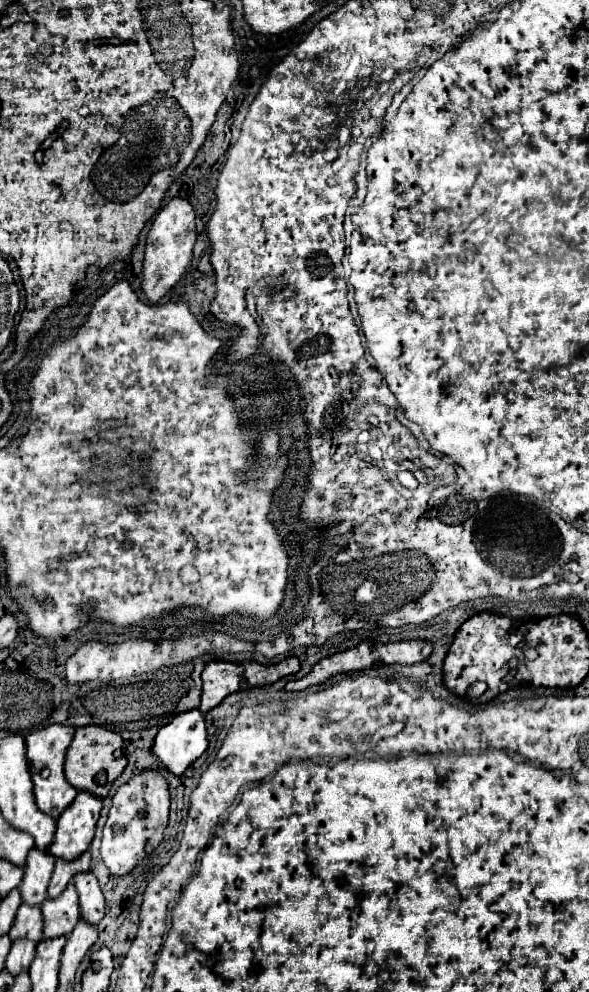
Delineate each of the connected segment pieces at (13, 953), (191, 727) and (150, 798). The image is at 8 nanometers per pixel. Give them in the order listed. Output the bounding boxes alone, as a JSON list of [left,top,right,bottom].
[[6,940,36,976],[152,710,208,776],[100,772,168,876]]

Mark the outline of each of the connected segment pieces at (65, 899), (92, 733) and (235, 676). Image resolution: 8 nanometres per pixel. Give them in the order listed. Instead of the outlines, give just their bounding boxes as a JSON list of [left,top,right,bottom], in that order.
[[40,882,80,940],[66,726,126,798],[200,662,244,714]]

